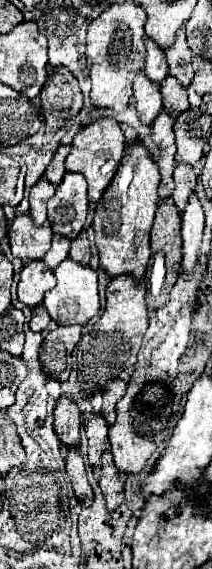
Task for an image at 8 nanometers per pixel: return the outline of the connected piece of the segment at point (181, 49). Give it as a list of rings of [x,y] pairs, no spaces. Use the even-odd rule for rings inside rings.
[[[185,29],[179,31],[175,43],[171,45],[171,49],[167,49],[165,57],[169,63],[169,75],[173,75],[179,83],[183,83],[183,87],[189,87],[193,79],[193,67],[191,67],[191,49],[185,41]]]

